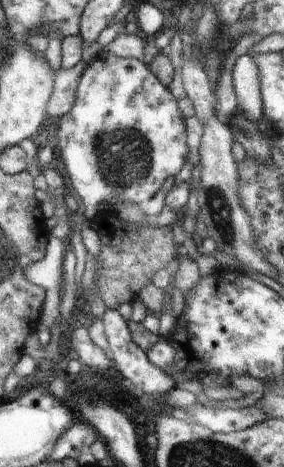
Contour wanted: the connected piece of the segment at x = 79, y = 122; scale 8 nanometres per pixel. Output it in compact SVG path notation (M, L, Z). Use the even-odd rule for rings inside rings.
M100 55L98 59L94 60L80 76L78 80L78 89L75 95L75 104L72 109L60 118L60 124L57 130L57 144L58 155L61 157L64 163L64 168L68 173L70 182L78 194L78 200L82 204L82 209L88 214L93 214L95 208L102 204L103 201L110 203L110 205L125 204L126 202L131 204L144 204L144 200L150 200L150 196L154 196L162 184L166 182L166 178L170 176L176 176L184 162L186 162L186 156L188 156L188 146L186 146L186 126L184 126L184 120L182 120L182 114L178 110L178 104L176 104L176 98L168 92L168 88L164 88L158 81L158 78L154 74L150 74L148 65L144 62L137 60L136 58L105 56Z

